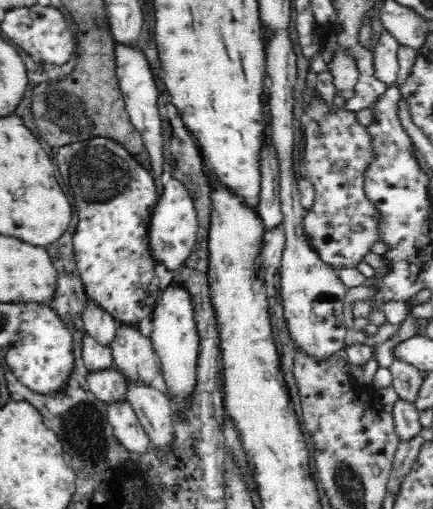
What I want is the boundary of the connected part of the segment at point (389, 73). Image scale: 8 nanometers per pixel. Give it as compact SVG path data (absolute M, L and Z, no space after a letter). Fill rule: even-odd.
M384 28L380 32L379 39L372 51L374 75L388 85L397 84L397 72L399 72L399 64L397 63L398 46L397 39L393 38L392 34Z

